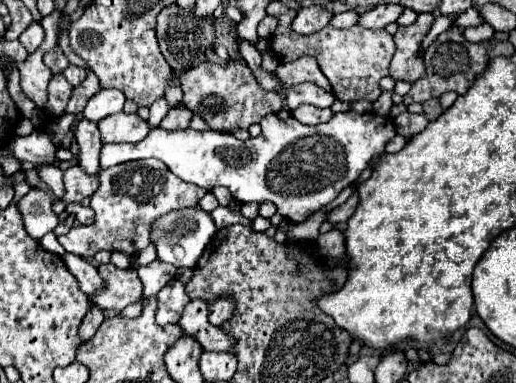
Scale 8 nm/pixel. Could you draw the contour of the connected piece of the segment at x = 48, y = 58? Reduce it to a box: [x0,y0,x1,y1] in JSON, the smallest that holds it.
[44,47,70,75]

